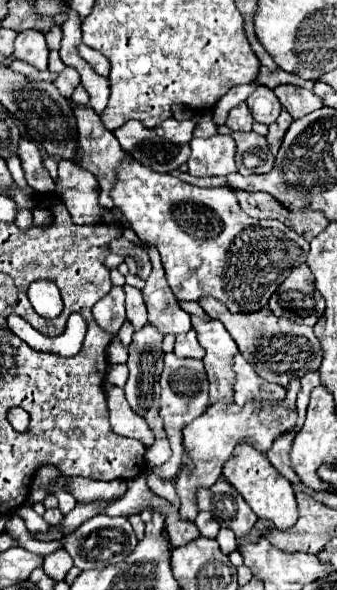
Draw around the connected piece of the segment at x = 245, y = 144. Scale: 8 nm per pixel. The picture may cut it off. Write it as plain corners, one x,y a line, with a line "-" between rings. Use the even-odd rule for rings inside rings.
227,131
227,135
233,135
235,143
237,143
237,155
235,155
235,161
237,161
237,169
241,175
265,175
273,169
273,155
269,151
269,145
265,141
265,137
249,131
249,133
231,133

